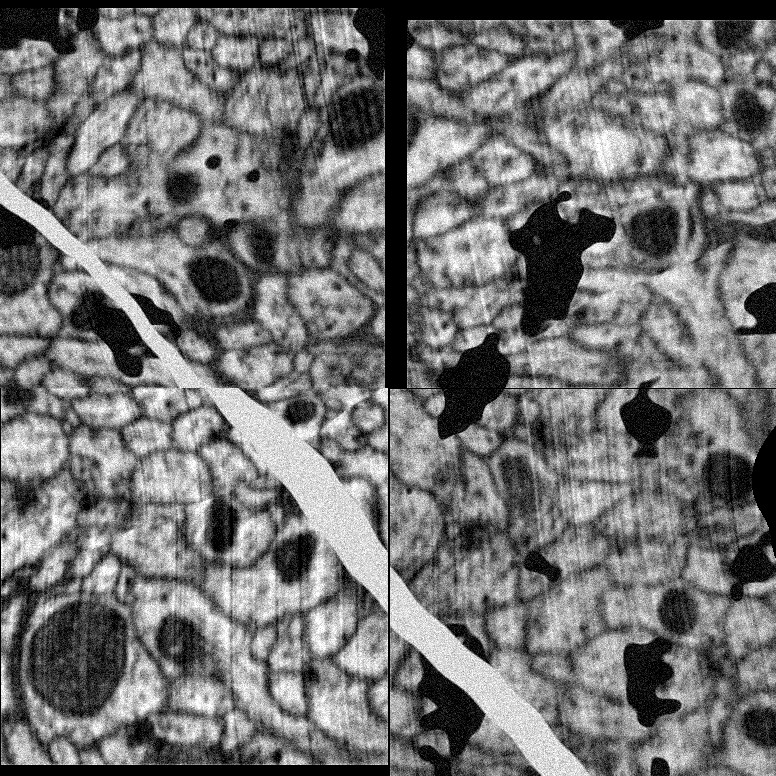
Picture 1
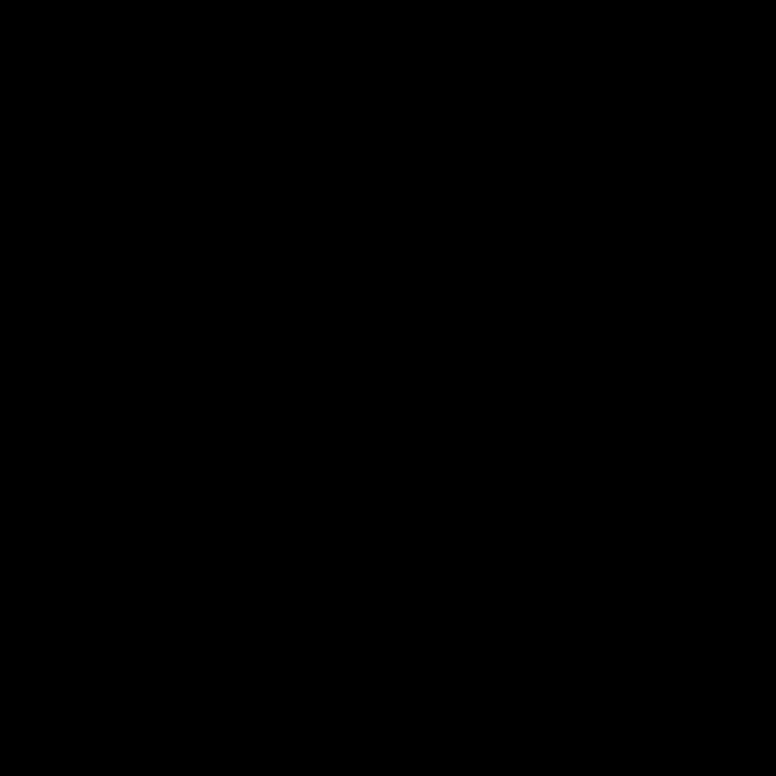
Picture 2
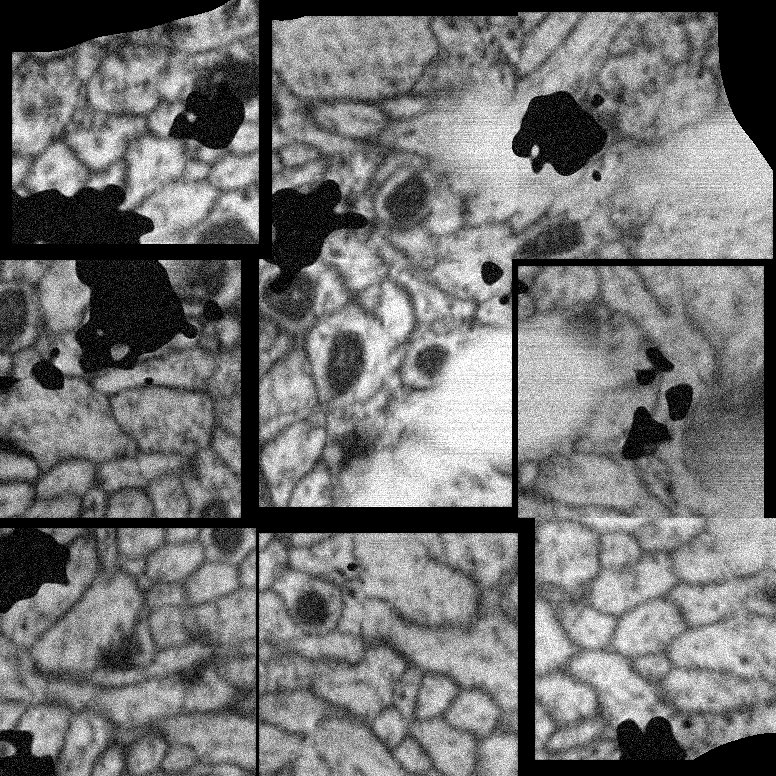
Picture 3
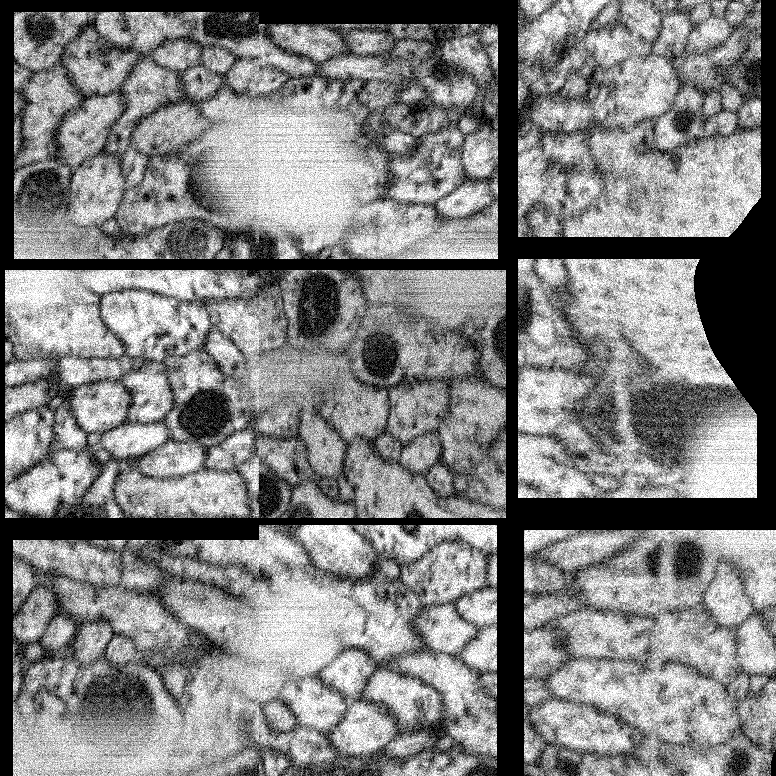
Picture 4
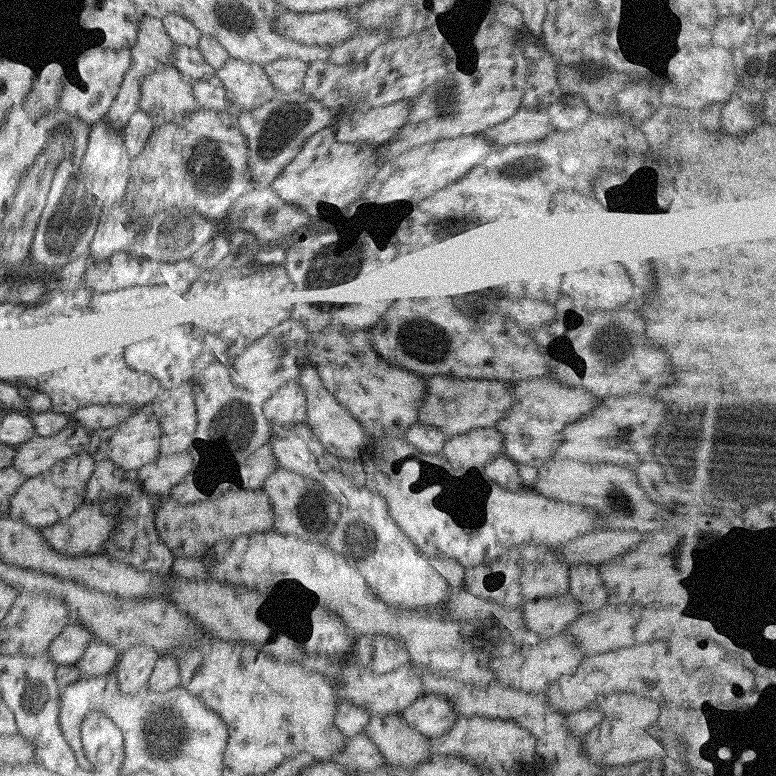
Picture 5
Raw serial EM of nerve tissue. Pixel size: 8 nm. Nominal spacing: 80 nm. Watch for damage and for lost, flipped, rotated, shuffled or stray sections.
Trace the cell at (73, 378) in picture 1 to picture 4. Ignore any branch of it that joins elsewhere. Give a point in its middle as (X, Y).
(99, 406)

